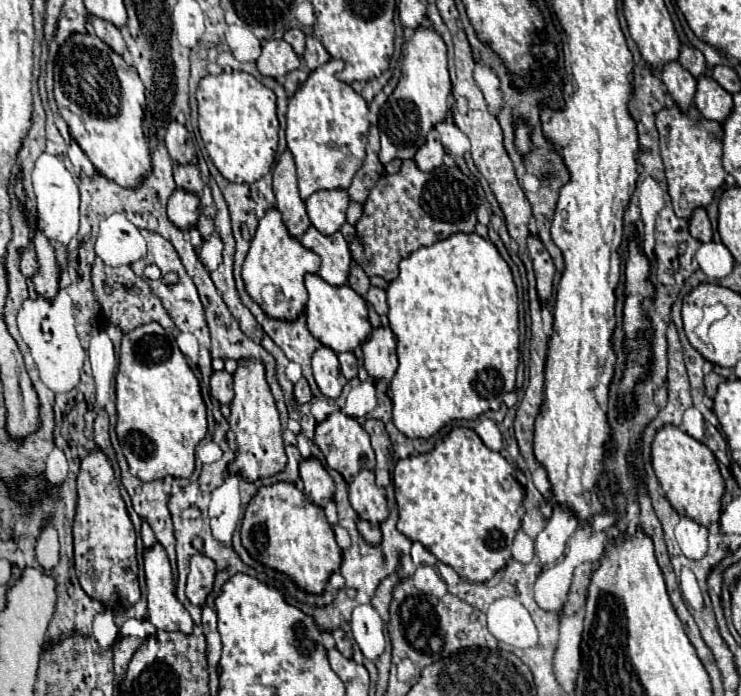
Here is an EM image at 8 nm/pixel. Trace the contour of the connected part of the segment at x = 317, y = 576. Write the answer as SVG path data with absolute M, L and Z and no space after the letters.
M287 482L263 486L249 502L241 524L241 542L251 558L287 574L299 590L309 594L323 594L329 576L341 566L341 550L323 510Z

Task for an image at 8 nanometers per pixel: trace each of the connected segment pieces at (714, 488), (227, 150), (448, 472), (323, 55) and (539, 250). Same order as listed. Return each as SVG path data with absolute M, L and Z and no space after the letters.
M663 426L653 440L651 464L667 500L679 512L679 516L687 516L705 528L709 528L713 522L719 522L725 482L713 452L705 444L697 442L677 426Z
M223 72L219 76L205 76L199 82L195 96L199 108L197 124L199 124L203 144L217 170L223 174L223 178L235 184L253 184L259 178L263 178L271 170L277 152L279 120L275 112L275 94L247 72L231 72L231 74Z
M453 428L449 432L449 436L445 440L441 440L439 444L435 444L435 450L429 454L415 454L409 456L405 460L399 460L393 472L393 484L395 484L395 498L397 498L397 506L399 506L399 522L397 522L397 530L407 536L413 542L421 542L439 562L451 566L463 580L467 582L485 582L489 578L495 576L495 572L499 572L501 568L505 568L505 564L511 560L511 542L515 532L521 528L521 520L519 520L519 506L523 500L523 488L521 484L515 480L515 470L513 466L499 454L499 452L491 452L487 450L487 446L483 446L483 442L479 442L479 436L469 430L469 428Z
M307 36L307 48L305 48L303 58L305 58L305 62L307 62L307 66L309 66L311 72L331 60L331 56L323 48L323 44L317 38L313 38L313 36Z
M529 236L529 256L531 256L535 278L537 278L537 294L539 294L541 304L545 306L549 302L551 294L553 294L555 266L553 266L553 260L551 260L549 252L541 244L541 240L533 238L533 236Z

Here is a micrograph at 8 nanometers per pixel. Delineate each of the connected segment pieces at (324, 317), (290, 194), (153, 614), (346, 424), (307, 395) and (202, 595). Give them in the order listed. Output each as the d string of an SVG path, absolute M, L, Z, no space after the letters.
M307 274L305 286L309 292L307 308L305 308L305 318L309 332L323 344L329 346L331 350L339 352L353 352L357 346L361 346L369 336L371 336L371 324L367 318L367 302L351 288L351 286L329 286L323 282L317 274Z
M285 150L273 170L273 192L275 192L275 208L283 216L283 224L287 226L289 234L293 238L301 238L305 230L311 226L305 202L299 198L297 188L297 174L295 174L295 162L291 158L291 152Z
M159 544L145 550L145 582L149 620L159 630L179 630L183 634L191 634L195 624L191 620L191 614L175 596L169 558Z
M339 410L333 412L321 424L317 424L317 428L315 428L315 444L323 452L323 456L327 460L327 466L337 470L347 482L351 482L351 478L359 470L373 470L375 468L375 454L373 454L373 448L371 448L371 442L369 442L369 434L361 428L361 424L355 418L345 416Z
M301 378L297 384L295 384L295 400L299 404L307 404L311 400L311 390L309 390L309 384L305 378Z
M195 554L191 558L191 570L187 576L187 598L195 606L203 606L207 596L213 590L215 582L215 562L203 554Z

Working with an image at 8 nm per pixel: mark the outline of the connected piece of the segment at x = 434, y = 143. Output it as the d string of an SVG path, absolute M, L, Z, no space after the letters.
M431 130L431 134L427 136L427 144L421 146L419 152L415 154L415 164L419 170L431 172L443 164L443 156L445 156L445 148L439 140L439 134L437 130Z

